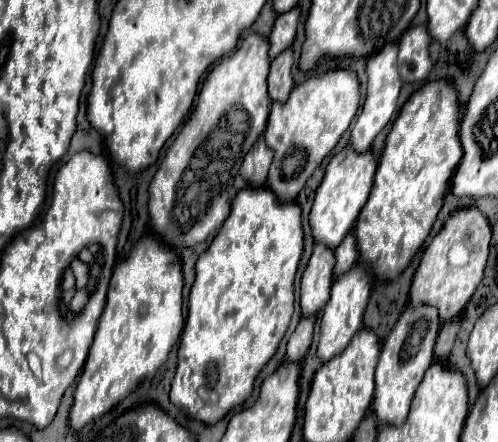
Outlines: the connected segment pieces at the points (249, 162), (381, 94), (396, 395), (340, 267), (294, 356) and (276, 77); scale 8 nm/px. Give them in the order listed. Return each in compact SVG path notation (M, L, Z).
M264 134L256 140L256 144L248 150L244 156L244 162L240 166L240 174L254 186L264 186L266 184L266 174L268 166L272 162L272 150L264 142Z
M390 42L388 46L384 46L384 50L380 50L376 56L372 56L366 64L366 72L368 72L368 96L366 96L364 108L356 120L356 126L352 130L352 140L350 140L350 144L356 148L356 152L366 152L372 146L372 140L390 122L390 118L396 110L398 94L402 88L402 80L398 76L398 64L396 64L396 42Z
M406 306L406 310L400 314L398 322L390 330L388 338L384 340L380 360L376 364L376 390L374 390L374 414L380 422L380 426L386 424L400 424L408 416L412 396L418 388L418 384L424 378L424 372L430 368L434 358L434 344L440 332L440 320L438 310L434 306Z
M348 232L346 238L342 240L342 244L336 248L336 266L334 266L334 274L344 274L346 270L350 270L358 260L358 250L356 250L356 236L354 232Z
M302 316L302 320L298 322L294 334L288 340L286 358L290 362L304 360L304 356L310 348L310 342L312 342L312 328L314 328L314 316Z
M286 48L282 54L278 54L272 60L270 74L268 74L268 92L270 92L270 98L276 102L286 102L288 94L294 86L294 80L290 74L292 64L294 64L292 48Z

